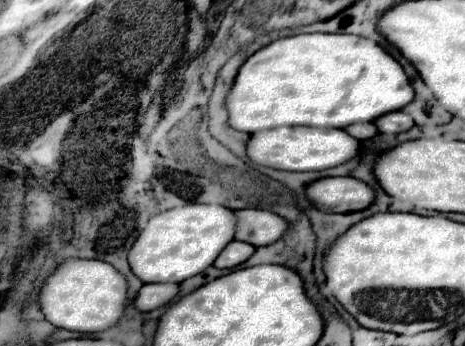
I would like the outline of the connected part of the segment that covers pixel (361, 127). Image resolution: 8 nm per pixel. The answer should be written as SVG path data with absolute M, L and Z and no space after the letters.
M351 124L345 132L357 136L357 140L371 140L373 136L361 136L361 134L375 134L377 136L377 126L375 124Z

